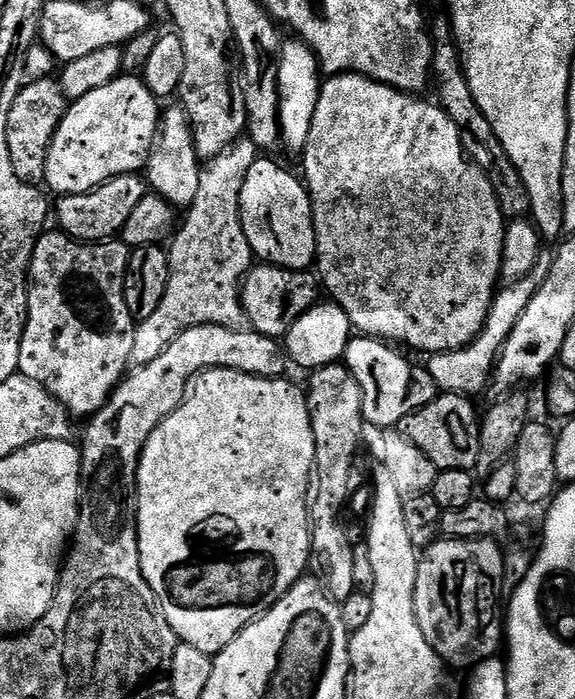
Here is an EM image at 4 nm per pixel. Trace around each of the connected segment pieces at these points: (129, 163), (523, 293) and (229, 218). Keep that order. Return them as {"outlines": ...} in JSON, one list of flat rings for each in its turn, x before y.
{"outlines":[[[121,74,106,86,98,86,98,90,90,90,90,94,71,101,54,134,52,145,48,148,44,184,52,187,56,191,55,195,61,197,86,194,116,176,125,176,131,172,139,173,147,165,148,153,156,142,161,115,161,101,136,74]],[[542,258,537,262,534,270,520,280,511,281,497,293,492,301,491,310,487,314,483,330,472,342,471,346,458,351,441,352,431,355,426,362,428,373,434,378,439,391,456,392,460,395,475,396,484,388,487,389,491,381,492,371,499,359,500,349,504,347,505,340,513,332,517,320,521,316,530,300,537,292,538,286,545,281,552,265,551,259]],[[241,138,203,165,198,194,186,210,185,216,188,217,185,220,183,217,174,233,172,248,167,249,170,282,166,294,162,294,158,310,136,325,133,365,154,362,154,358,158,358,178,334,194,326,213,324,243,329,248,324,240,301,240,286,254,266,254,257,240,221,240,195,246,174,250,174,250,166,254,166,257,159,254,142]]]}

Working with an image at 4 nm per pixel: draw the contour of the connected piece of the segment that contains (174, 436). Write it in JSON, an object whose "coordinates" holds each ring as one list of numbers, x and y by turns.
{"coordinates":[[210,368,201,372,192,381,184,400,150,434,140,455,140,465,136,471,136,529,138,530,138,550,142,574,154,590,166,622,183,643,198,646,205,654,215,657,248,624,253,624,259,616,279,602,295,586,310,568,312,555,312,530,310,527,310,485,314,480,316,466,316,447,314,430,308,409,308,398,303,387,291,384,288,378,269,378,251,376,233,368]]}

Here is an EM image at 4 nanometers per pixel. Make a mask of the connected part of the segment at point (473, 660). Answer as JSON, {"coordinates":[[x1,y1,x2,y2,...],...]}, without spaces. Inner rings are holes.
{"coordinates":[[440,538,419,557,414,610,426,642,445,665,471,670,501,651,502,624,496,621,496,603,504,586,505,549,496,543,492,538]]}

